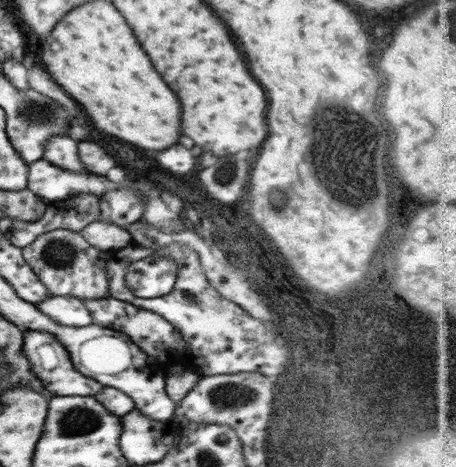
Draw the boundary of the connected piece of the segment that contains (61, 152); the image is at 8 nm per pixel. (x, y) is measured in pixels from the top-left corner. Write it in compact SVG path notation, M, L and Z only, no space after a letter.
M52 135L52 137L45 142L42 159L51 162L53 165L62 167L67 171L83 172L93 175L93 173L90 173L81 163L77 153L77 141L73 141L70 137Z

